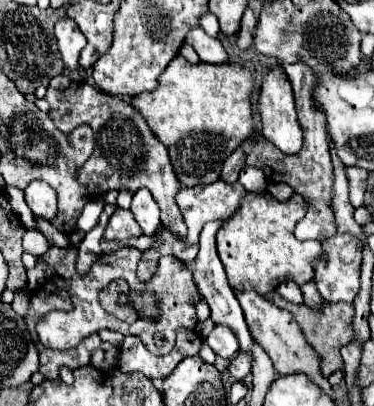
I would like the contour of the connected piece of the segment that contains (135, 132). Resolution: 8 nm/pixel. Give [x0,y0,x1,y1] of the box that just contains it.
[45,83,185,237]

